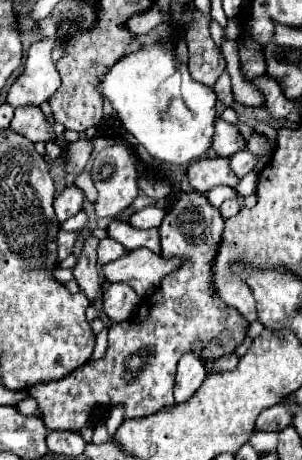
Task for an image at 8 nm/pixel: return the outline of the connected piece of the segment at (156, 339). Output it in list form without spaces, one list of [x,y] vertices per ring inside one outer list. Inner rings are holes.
[[[197,191],[181,193],[177,203],[173,205],[173,209],[165,215],[165,219],[159,227],[159,233],[161,233],[161,249],[163,249],[161,257],[165,257],[165,259],[179,257],[183,261],[183,265],[179,265],[179,269],[175,269],[167,277],[163,277],[159,289],[151,297],[145,299],[145,303],[143,303],[145,309],[137,309],[135,317],[133,317],[133,325],[111,325],[109,327],[109,349],[103,359],[87,361],[85,365],[81,365],[79,369],[61,377],[59,381],[37,383],[29,389],[29,393],[39,403],[39,411],[43,415],[43,421],[49,431],[77,431],[79,433],[83,427],[95,425],[99,419],[105,419],[109,409],[117,407],[117,405],[123,405],[123,409],[125,409],[123,419],[149,417],[163,407],[175,405],[173,379],[175,379],[175,371],[177,371],[177,363],[179,363],[181,355],[193,353],[205,365],[205,371],[213,373],[213,363],[217,359],[225,357],[227,353],[233,353],[243,343],[249,321],[237,309],[225,305],[215,295],[215,287],[213,287],[213,261],[217,257],[217,249],[219,249],[221,235],[223,235],[223,221],[221,221],[219,209],[209,205],[209,201],[203,193],[197,193]],[[141,347],[153,349],[153,355],[149,359],[149,365],[145,365],[145,369],[141,369],[141,375],[137,375],[137,379],[133,383],[129,383],[127,373],[125,373],[125,359],[131,355],[131,351],[137,351]],[[95,409],[101,411],[99,417],[93,417]]]

